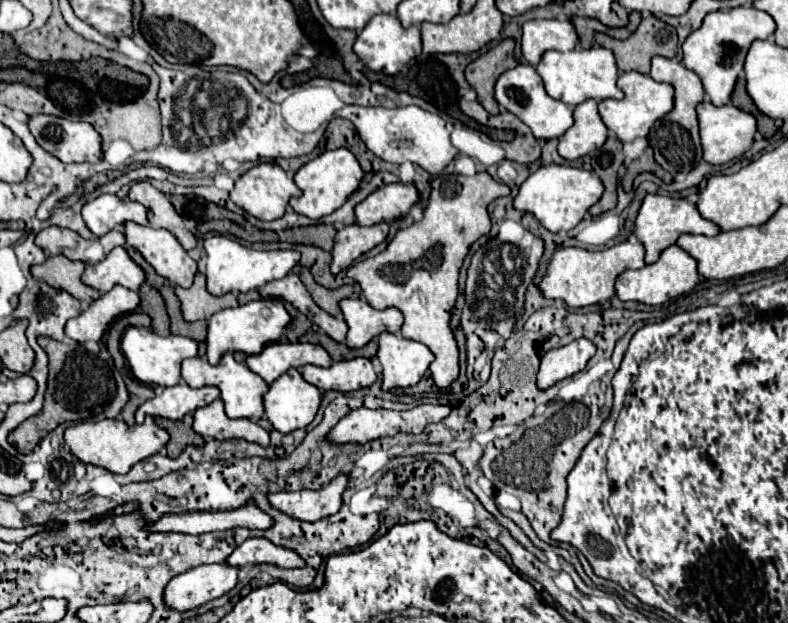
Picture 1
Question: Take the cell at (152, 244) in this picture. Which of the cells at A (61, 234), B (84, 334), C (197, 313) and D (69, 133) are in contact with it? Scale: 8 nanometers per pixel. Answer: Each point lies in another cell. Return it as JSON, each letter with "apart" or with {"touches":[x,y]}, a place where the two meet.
{"A":{"touches":[124,234]},"B":"apart","C":{"touches":[191,284]},"D":"apart"}

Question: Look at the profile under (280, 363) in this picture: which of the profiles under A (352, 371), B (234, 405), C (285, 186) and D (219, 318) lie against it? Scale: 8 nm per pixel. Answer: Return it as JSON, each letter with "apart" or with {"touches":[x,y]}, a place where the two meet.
{"A":{"touches":[317,365]},"B":{"touches":[256,373]},"C":"apart","D":{"touches":[263,348]}}

